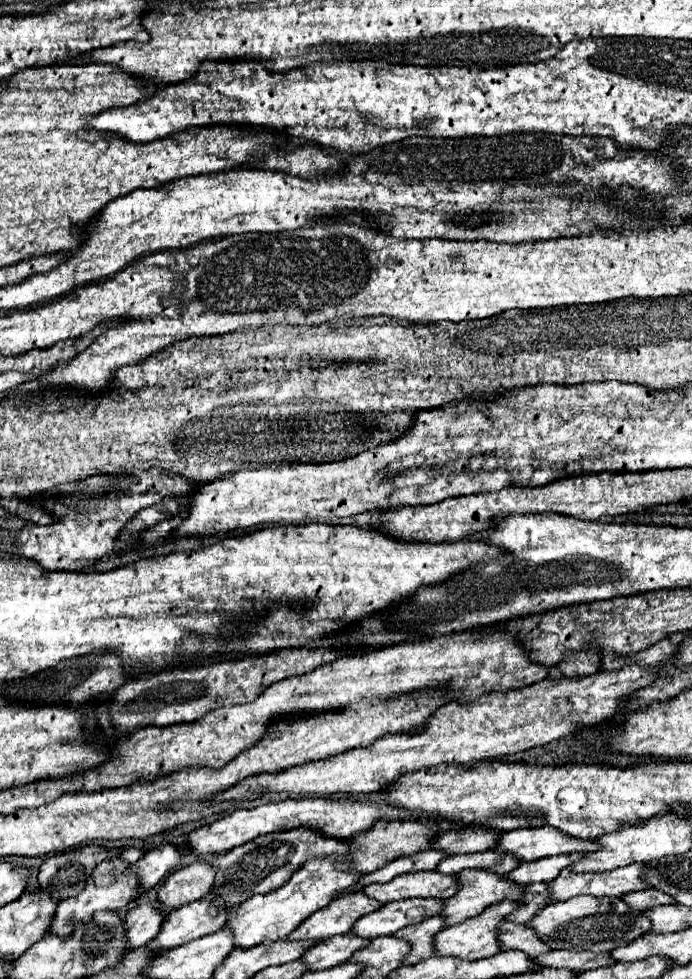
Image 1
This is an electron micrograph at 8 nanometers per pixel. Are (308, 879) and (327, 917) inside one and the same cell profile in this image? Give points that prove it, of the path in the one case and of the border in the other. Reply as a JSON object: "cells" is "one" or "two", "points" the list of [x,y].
{"cells":"two","points":[[291,933],[308,916],[311,916],[319,909],[325,908],[332,900],[339,898],[339,895],[341,895]]}

